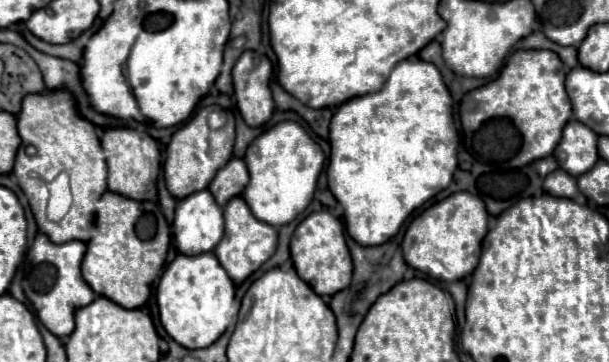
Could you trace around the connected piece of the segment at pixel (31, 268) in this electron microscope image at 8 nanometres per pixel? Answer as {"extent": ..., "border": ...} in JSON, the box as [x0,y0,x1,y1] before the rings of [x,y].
{"extent":[21,233,95,337],"border":[[[39,233],[33,241],[33,247],[27,253],[25,263],[25,277],[21,281],[23,291],[31,305],[37,311],[41,323],[57,337],[67,337],[75,329],[75,311],[85,307],[95,299],[95,293],[81,277],[81,261],[85,255],[83,241],[67,241],[67,243],[53,243],[47,235]]]}

